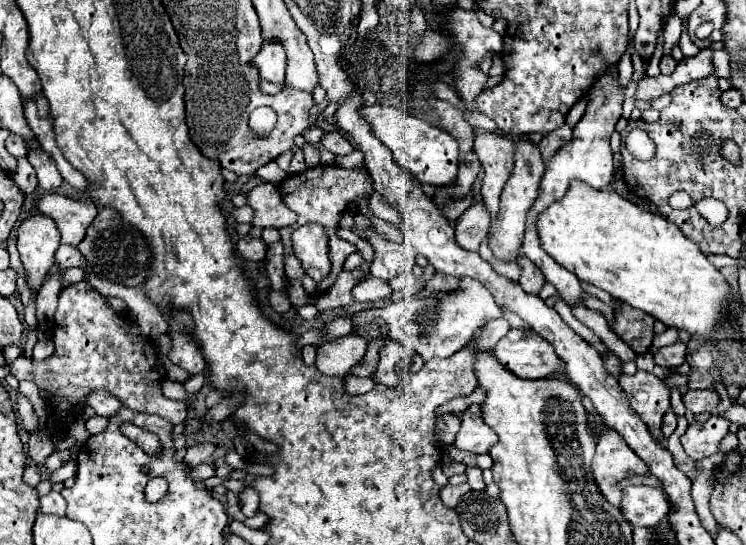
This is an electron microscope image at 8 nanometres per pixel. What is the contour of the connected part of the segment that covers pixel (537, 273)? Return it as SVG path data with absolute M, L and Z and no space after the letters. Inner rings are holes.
M527 258L519 260L519 264L523 268L523 274L521 274L521 280L519 280L521 288L525 292L529 292L529 294L539 294L541 288L543 288L543 284L545 284L543 272L535 264L531 264Z

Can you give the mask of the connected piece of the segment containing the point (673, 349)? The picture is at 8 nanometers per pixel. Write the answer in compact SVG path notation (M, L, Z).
M675 342L671 346L663 346L655 352L655 362L659 366L667 366L667 368L675 368L681 366L685 362L685 342Z

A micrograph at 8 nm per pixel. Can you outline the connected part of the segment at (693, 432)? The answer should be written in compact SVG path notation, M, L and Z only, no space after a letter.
M711 416L703 424L699 422L689 424L687 432L681 436L681 444L691 458L701 460L705 456L717 454L719 444L727 434L729 434L729 420L723 416Z

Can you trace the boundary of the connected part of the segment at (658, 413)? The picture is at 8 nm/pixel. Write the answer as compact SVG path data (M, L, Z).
M637 370L635 374L623 374L619 378L619 384L627 392L631 408L635 408L635 412L651 430L651 436L661 442L661 420L671 408L669 388L665 386L665 382L651 372Z

